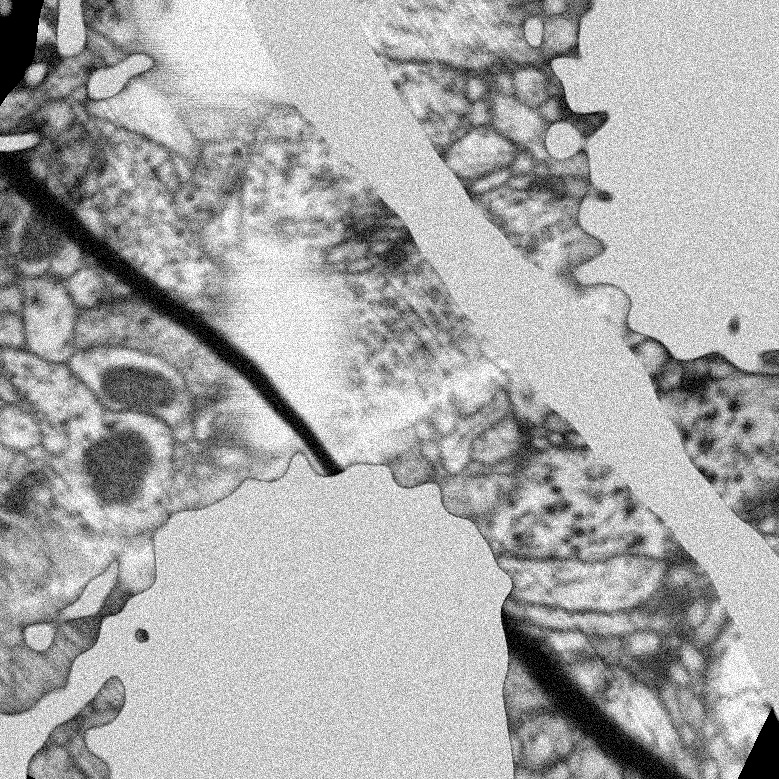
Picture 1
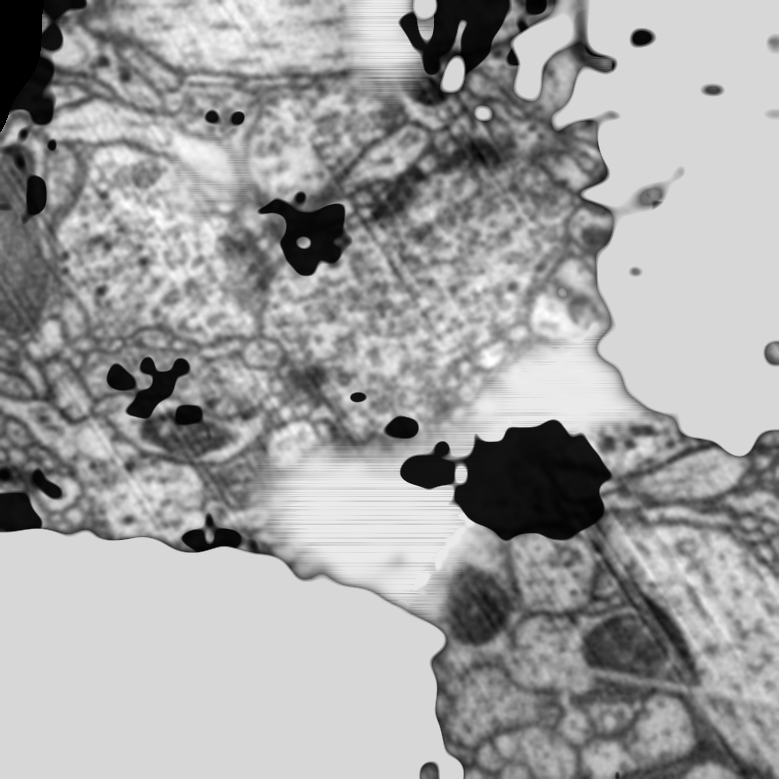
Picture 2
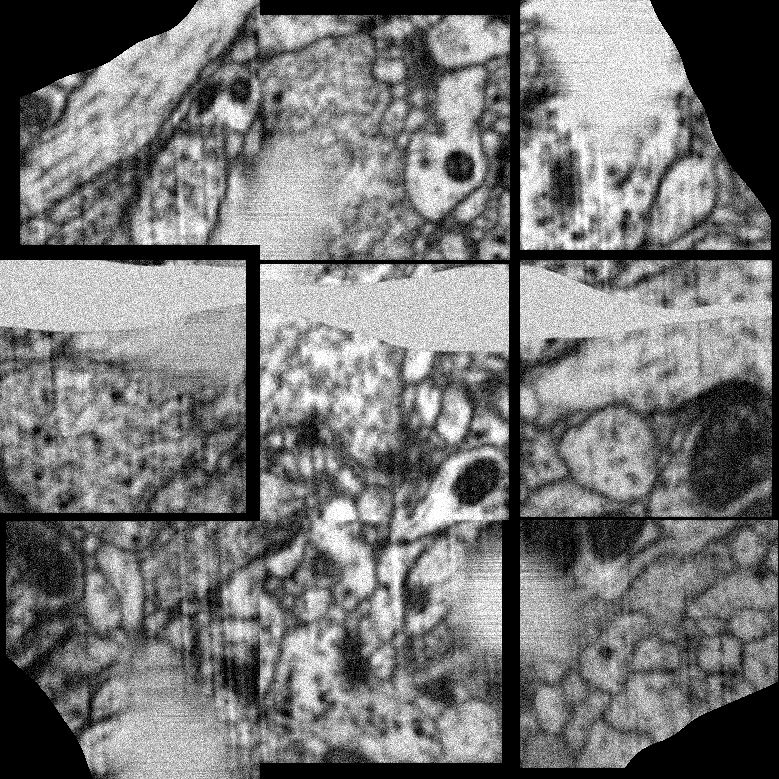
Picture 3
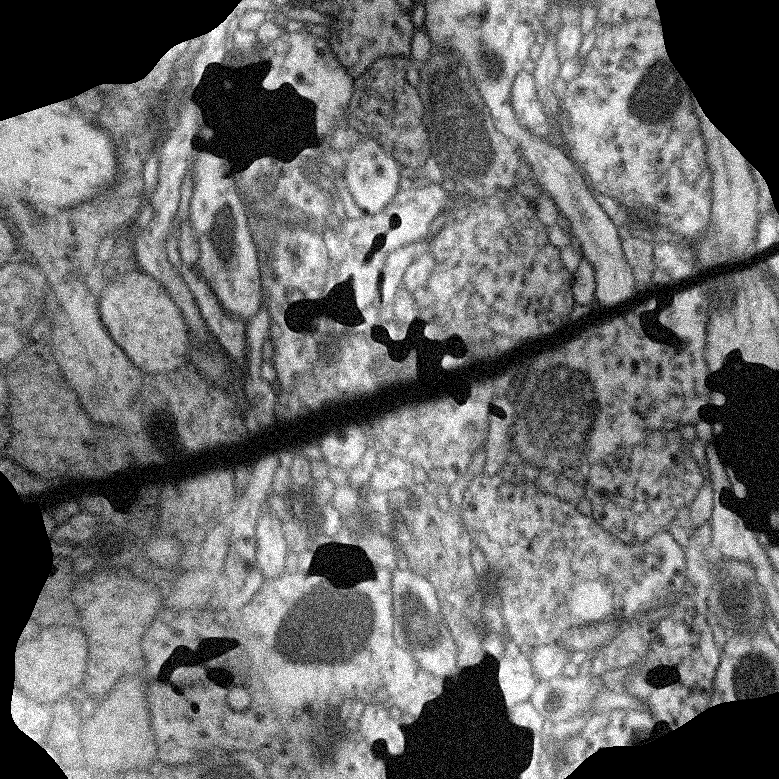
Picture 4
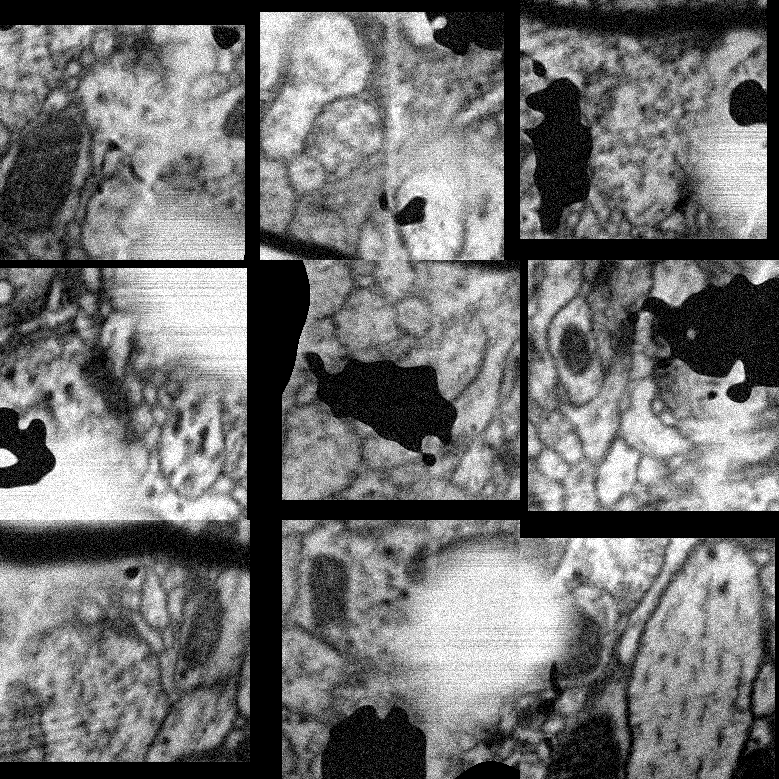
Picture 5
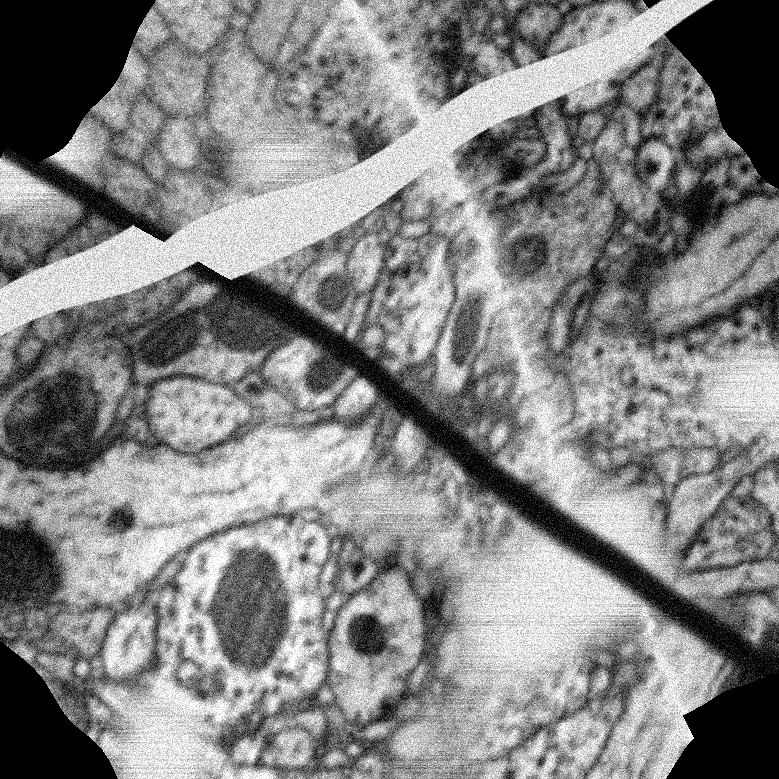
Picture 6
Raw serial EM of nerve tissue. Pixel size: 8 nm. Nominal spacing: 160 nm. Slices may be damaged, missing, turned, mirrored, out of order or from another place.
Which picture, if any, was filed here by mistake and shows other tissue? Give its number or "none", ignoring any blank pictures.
none

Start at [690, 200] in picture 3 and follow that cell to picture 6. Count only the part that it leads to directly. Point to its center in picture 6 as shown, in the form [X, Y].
[127, 649]

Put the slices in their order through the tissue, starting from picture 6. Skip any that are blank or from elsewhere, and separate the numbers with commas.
6, 3, 2, 1, 4, 5

